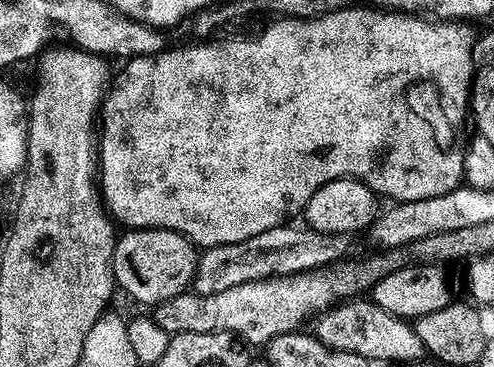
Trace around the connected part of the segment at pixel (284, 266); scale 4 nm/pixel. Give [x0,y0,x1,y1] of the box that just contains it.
[191,225,345,295]

